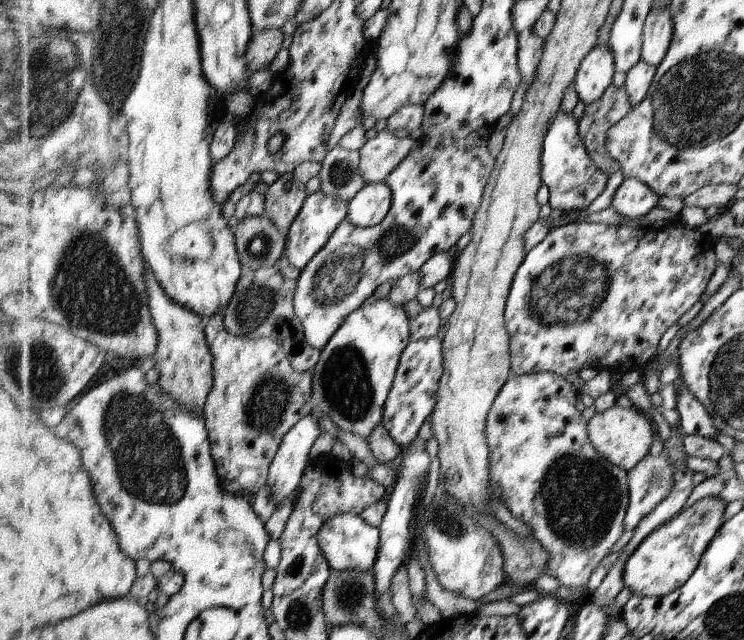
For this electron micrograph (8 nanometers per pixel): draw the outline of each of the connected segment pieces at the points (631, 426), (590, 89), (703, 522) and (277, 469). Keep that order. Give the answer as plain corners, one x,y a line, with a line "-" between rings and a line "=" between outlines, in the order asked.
612,406
605,412
596,413
588,425
592,445
599,454
611,464
627,469
628,472
634,471
639,463
648,456
654,442
654,432
652,432
650,420
642,414
642,411
634,410
634,407
=
596,44
588,52
579,68
574,88
580,102
585,105
600,100
604,92
611,87
615,68
615,52
611,46
603,47
=
700,498
692,508
682,510
676,517
652,532
626,560
624,587
630,588
630,592
638,598
664,597
683,587
695,575
707,549
723,527
724,508
726,504
722,502
722,498
=
313,414
304,416
283,440
275,461
271,464
268,486
276,504
288,498
303,480
309,463
309,454
316,439
322,434
320,424

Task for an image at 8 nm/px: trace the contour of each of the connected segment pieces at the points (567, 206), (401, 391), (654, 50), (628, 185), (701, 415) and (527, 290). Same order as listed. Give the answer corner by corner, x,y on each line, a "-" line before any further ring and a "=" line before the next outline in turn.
556,112
543,141
542,172
544,185
550,194
548,205
562,211
580,211
588,208
604,192
609,177
601,172
580,137
579,122
573,112
=
438,336
424,338
408,344
399,362
395,383
387,400
383,416
383,428
401,448
410,446
415,440
422,422
432,414
438,403
439,384
443,377
443,340
=
656,8
651,10
643,30
641,60
648,66
658,68
667,56
674,35
674,22
669,10
=
626,178
612,198
613,208
618,214
627,218
642,218
655,208
660,200
650,186
636,178
=
680,384
675,410
680,415
681,428
686,435
704,436
716,440
719,431
712,416
707,414
707,409
692,396
686,384
=
681,221
661,228
606,226
594,222
570,222
554,227
523,261
506,305
511,333
511,375
554,372
576,377
583,369
602,368
620,374
646,366
656,354
662,334
676,324
702,296
714,268
712,234
688,228

